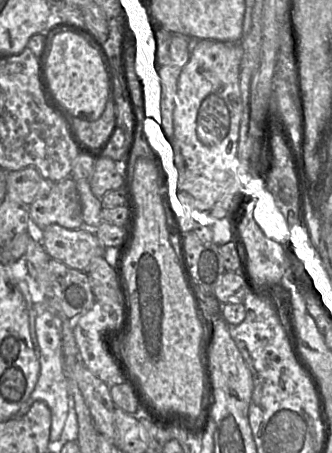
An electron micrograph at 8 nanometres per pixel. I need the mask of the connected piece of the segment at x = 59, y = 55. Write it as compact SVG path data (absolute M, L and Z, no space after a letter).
M76 28L62 31L53 39L44 63L54 96L68 110L71 117L86 121L97 120L108 98L109 70L102 44L95 36Z

